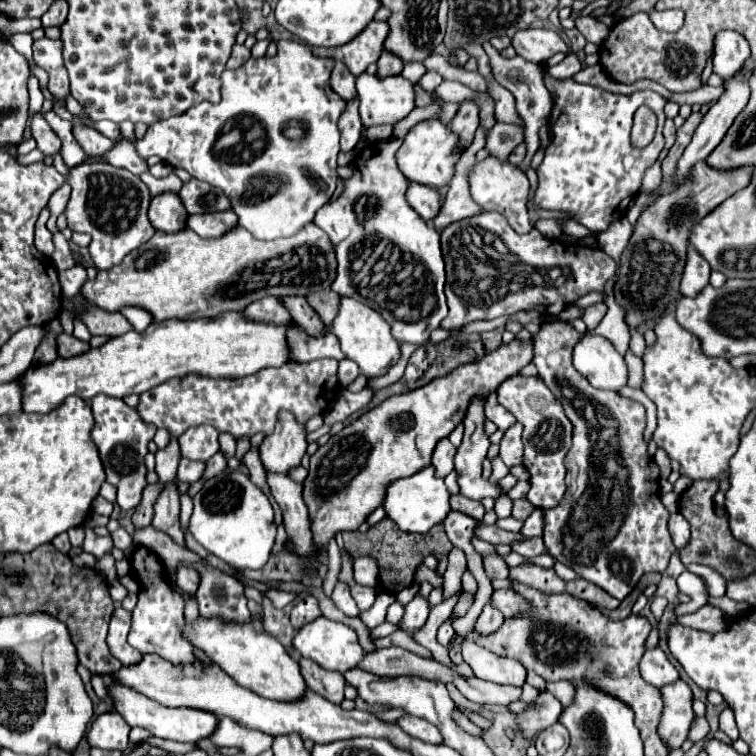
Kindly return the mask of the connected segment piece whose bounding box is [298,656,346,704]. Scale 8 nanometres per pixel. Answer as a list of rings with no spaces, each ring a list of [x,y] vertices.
[[[304,656],[298,658],[298,664],[300,664],[302,676],[306,680],[306,686],[312,692],[328,698],[330,702],[336,702],[336,704],[342,702],[346,682],[344,682],[344,676],[340,672],[324,670],[322,666],[318,666],[316,662],[312,662],[310,658],[304,658]]]

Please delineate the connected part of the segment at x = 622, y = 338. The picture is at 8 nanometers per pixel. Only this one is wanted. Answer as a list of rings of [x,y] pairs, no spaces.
[[[614,280],[608,284],[608,300],[606,300],[608,312],[602,318],[602,322],[594,328],[594,332],[604,334],[604,338],[608,338],[616,346],[616,350],[624,356],[628,352],[628,344],[630,344],[630,330],[628,330],[628,326],[624,322],[624,312],[614,302],[612,284],[614,284]]]

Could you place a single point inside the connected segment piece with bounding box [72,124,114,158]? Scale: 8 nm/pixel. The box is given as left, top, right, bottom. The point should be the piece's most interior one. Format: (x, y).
(94, 144)

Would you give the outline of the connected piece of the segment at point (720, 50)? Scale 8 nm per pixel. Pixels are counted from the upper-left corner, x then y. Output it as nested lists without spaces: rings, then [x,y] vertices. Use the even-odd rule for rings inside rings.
[[[722,30],[716,34],[714,42],[714,74],[718,74],[722,80],[732,78],[736,72],[742,70],[744,62],[750,58],[748,42],[732,30]]]

